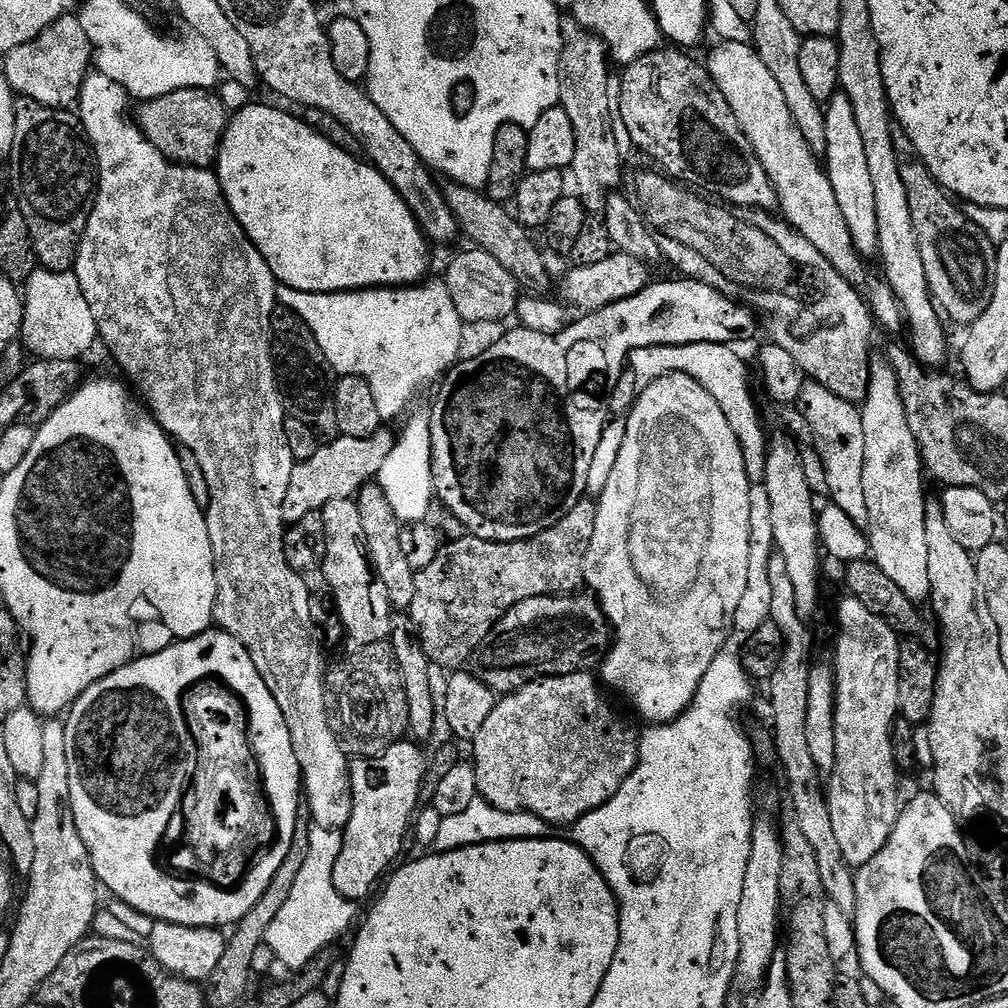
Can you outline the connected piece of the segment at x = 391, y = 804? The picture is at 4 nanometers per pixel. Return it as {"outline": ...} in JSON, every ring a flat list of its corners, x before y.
{"outline":[[401,742,390,746,381,756,351,761,354,810,350,822,342,829,342,852,333,874,338,894,348,900,361,902,366,899,372,887,376,883,379,885,385,873,397,863,396,855,406,847,404,835,409,829,410,814,416,811,426,765,426,756,419,751,423,752,415,743]]}

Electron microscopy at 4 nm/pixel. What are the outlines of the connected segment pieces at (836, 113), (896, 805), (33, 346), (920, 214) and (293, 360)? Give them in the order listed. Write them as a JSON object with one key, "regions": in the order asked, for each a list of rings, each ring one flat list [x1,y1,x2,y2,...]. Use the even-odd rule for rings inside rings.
{"regions":[[[843,90,835,92,826,101,824,117,828,150,822,160,826,165,830,186,834,186,834,198,838,198,838,207,842,209,842,218,846,218,846,226,850,226,850,236,854,238,856,249,865,258,875,257,880,251,878,206,874,202,874,186,866,162,862,134,858,131,858,121,854,118,854,106,850,106,850,98]],[[851,594,845,595,836,620,840,623,834,659,836,764,826,780,826,795,830,823,838,837,842,858,846,858,853,869,858,869,886,846,902,807,900,792,896,789,896,748,892,745,892,727,900,711,898,654,901,637,878,618,878,614,870,614]],[[37,267,36,273,23,285,22,299,24,321,20,335,23,347,29,353,32,351,33,357,42,360,80,360,98,344,94,314,90,314,86,294,82,294,75,271,51,272]],[[899,126,893,127,894,150,898,154,898,174,902,174,902,183,906,185,906,198,910,201,910,218,914,218,914,234,918,234,918,250,922,250,922,266,926,266,926,282,932,292,939,311,949,321,971,326,986,310,992,297,992,279,996,273,997,245,963,210,963,207,949,193,944,191,930,170,922,162,922,158,914,150,914,142]],[[283,306,276,307,272,315,272,361,276,367,276,383,280,386,280,395,290,415,310,426,321,441,335,440,340,435,338,410,334,410,337,377,326,354,322,354,322,346,318,346,318,338,314,338,310,326,306,326,301,316,296,316]]]}

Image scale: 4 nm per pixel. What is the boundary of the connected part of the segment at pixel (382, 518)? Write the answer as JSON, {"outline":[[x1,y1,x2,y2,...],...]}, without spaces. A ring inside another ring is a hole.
{"outline":[[379,483,365,484,354,499,358,506,358,514,362,514,362,527,366,530,366,546,370,550,370,558,382,586,386,586,389,604,396,610,411,609,417,569,412,568,410,562,406,562,406,554,402,551,402,521,394,514,394,509,386,499,386,494,380,489]]}

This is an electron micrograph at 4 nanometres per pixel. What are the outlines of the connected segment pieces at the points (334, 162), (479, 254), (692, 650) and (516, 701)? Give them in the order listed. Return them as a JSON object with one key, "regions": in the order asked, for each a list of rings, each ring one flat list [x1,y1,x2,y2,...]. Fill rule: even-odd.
{"regions":[[[253,102,229,119,224,141,220,143,220,157,216,159,214,171,220,180,224,197,234,218,242,226,250,242,254,242,258,254,266,258,266,266,270,266,270,270,283,287,293,288,299,292,359,292,365,288,411,286,421,283,429,275,428,248,430,249,430,244,424,231,420,229,416,215,410,211,404,199,398,194,398,190,390,186,388,179,380,173,380,169,375,164,356,159,360,158,344,148,331,144,322,134,318,134,309,124,304,123,299,115,291,116,290,113,283,112,280,108,271,108,268,104]],[[479,250,464,252,448,264,448,273,442,276,454,298,454,310,458,310,464,323,507,321,515,313,516,301,522,292,516,280,495,258]],[[684,370,679,372,665,371,664,376,650,382,645,389,639,391,636,404,626,417,626,442,622,442,622,450,618,450,618,462,614,462,614,471,610,474,610,482,606,482,606,490,598,497,596,505,596,525,594,538,590,538,590,550,584,563,584,583,591,595,600,602,600,609,614,633,608,655,604,657,598,668,598,676,605,685,609,684,616,692,628,696,636,712,649,725,668,724,677,720,692,704,694,694,706,678,706,670,710,670,710,662,722,650,733,629,735,611,742,603,742,594,746,591,750,573,750,483,744,465,744,455,740,439,734,434,726,414,718,402,714,402,714,394,706,390]],[[591,671,575,672,574,674,566,674,565,676,548,676,545,680,531,681,526,686,519,688,518,691,509,692,503,698,497,699,493,713,483,723,482,730,479,730,477,736,470,741,470,747,472,747,472,757,470,757,470,760,475,767,476,777,478,778,479,799,490,802,490,806,494,806,498,810,529,812,532,816,537,816,545,825,565,824,565,826,575,824,587,812,592,812,598,806,610,802,610,798,614,798,614,794,618,794,622,782,626,782,626,778,633,772,636,764,640,761,640,742,638,732,635,732,612,709,611,702,600,693,599,687,601,688,601,685]]]}

